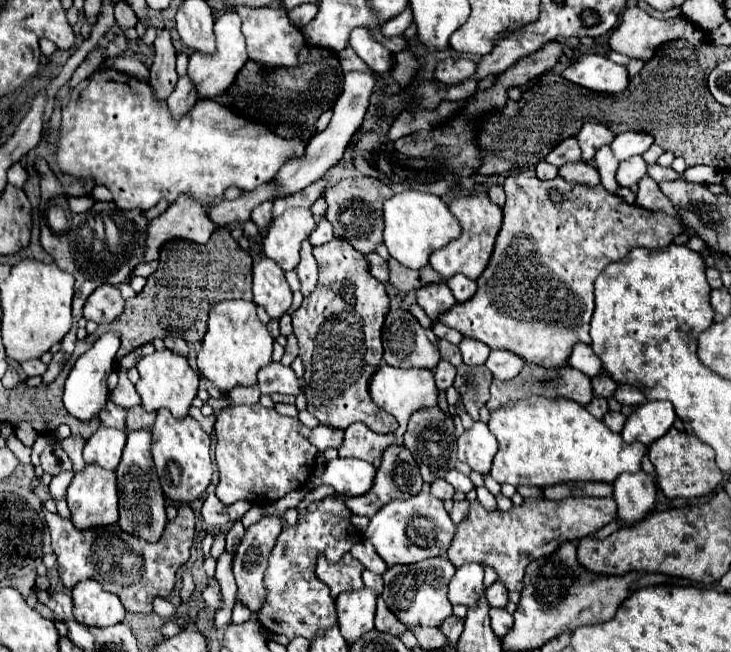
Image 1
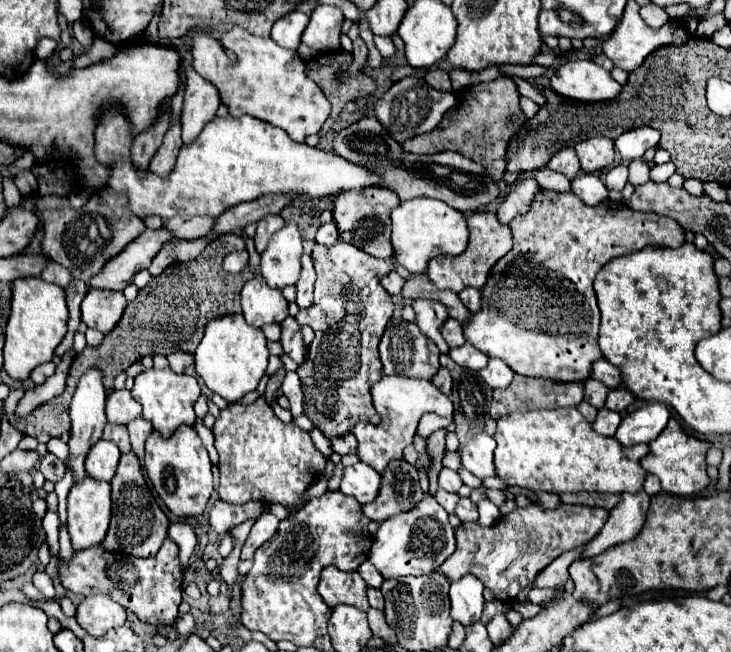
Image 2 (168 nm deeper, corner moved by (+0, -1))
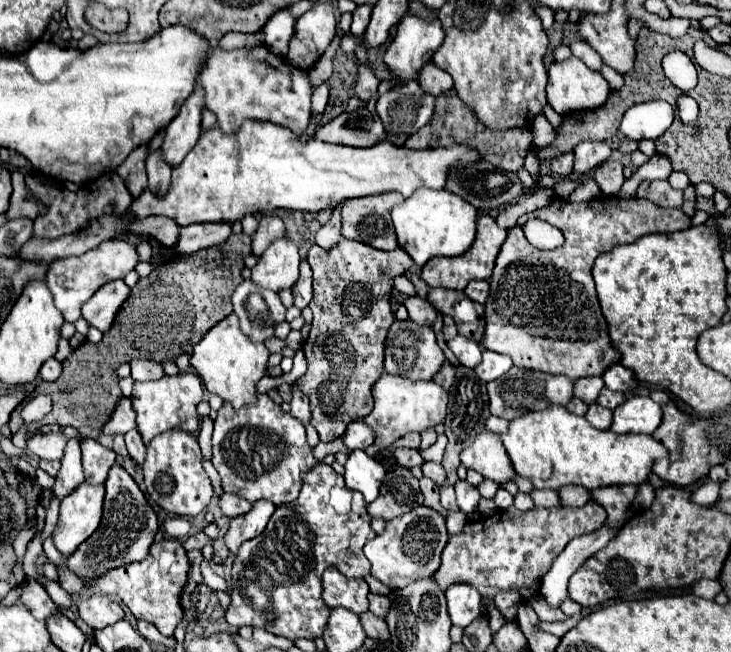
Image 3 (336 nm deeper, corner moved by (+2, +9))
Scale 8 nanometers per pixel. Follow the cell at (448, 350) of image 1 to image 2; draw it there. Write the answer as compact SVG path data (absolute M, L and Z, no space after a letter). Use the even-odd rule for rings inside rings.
M416 299L412 307L416 311L416 325L420 327L420 331L436 343L440 353L448 353L450 347L440 335L440 327L450 317L448 309L440 301L434 301L434 299Z

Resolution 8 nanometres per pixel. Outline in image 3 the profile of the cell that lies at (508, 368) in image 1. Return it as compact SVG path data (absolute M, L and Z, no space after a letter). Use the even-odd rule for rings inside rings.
M484 351L482 353L482 363L474 371L482 381L488 383L488 381L494 381L494 379L502 377L510 367L512 367L512 359L508 355L500 355L500 353L494 353L494 351Z

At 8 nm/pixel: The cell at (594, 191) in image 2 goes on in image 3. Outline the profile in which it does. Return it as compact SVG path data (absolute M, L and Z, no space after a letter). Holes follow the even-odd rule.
M586 177L584 181L582 181L582 185L568 197L568 201L572 201L572 203L580 203L580 201L590 201L592 197L596 197L600 193L600 189L598 189L598 185L590 179L590 177Z

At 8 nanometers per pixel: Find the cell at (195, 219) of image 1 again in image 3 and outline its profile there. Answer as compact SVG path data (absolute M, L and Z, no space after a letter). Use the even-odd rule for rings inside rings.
M116 237L116 239L104 241L102 245L98 245L96 249L92 249L80 257L52 261L50 269L46 273L46 285L52 291L54 305L62 311L64 319L74 323L76 319L80 319L82 303L86 303L98 291L98 287L102 287L104 283L108 283L112 279L124 279L126 273L136 267L136 263L138 263L136 247L130 245L122 237Z

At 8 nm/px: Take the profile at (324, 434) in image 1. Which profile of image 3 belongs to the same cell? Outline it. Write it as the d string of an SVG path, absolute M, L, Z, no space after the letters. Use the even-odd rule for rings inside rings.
M352 421L342 437L348 449L366 449L374 443L374 431L364 421Z

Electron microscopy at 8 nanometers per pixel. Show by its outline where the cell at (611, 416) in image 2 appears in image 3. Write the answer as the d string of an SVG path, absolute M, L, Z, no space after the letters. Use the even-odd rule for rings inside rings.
M592 403L592 405L588 407L588 413L586 413L584 417L586 417L588 423L590 423L592 427L596 427L596 429L608 429L610 423L612 423L612 411L610 411L610 409L604 409L604 407L596 405L596 403Z

